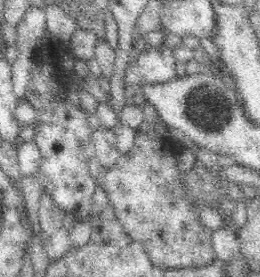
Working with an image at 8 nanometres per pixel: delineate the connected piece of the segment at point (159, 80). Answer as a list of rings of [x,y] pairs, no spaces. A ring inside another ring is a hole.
[[[173,42],[162,44],[158,48],[148,48],[136,61],[127,66],[123,77],[123,89],[128,102],[134,89],[145,85],[164,86],[176,77],[176,59],[172,54]]]

